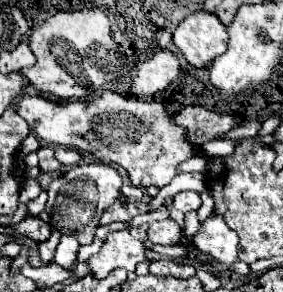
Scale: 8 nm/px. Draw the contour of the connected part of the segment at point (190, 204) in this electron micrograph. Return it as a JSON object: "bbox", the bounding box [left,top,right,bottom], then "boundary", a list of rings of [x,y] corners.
{"bbox":[173,192,201,212],"boundary":[[[179,192],[175,198],[173,198],[173,206],[181,212],[191,212],[191,210],[199,210],[201,206],[201,198],[197,192]]]}

